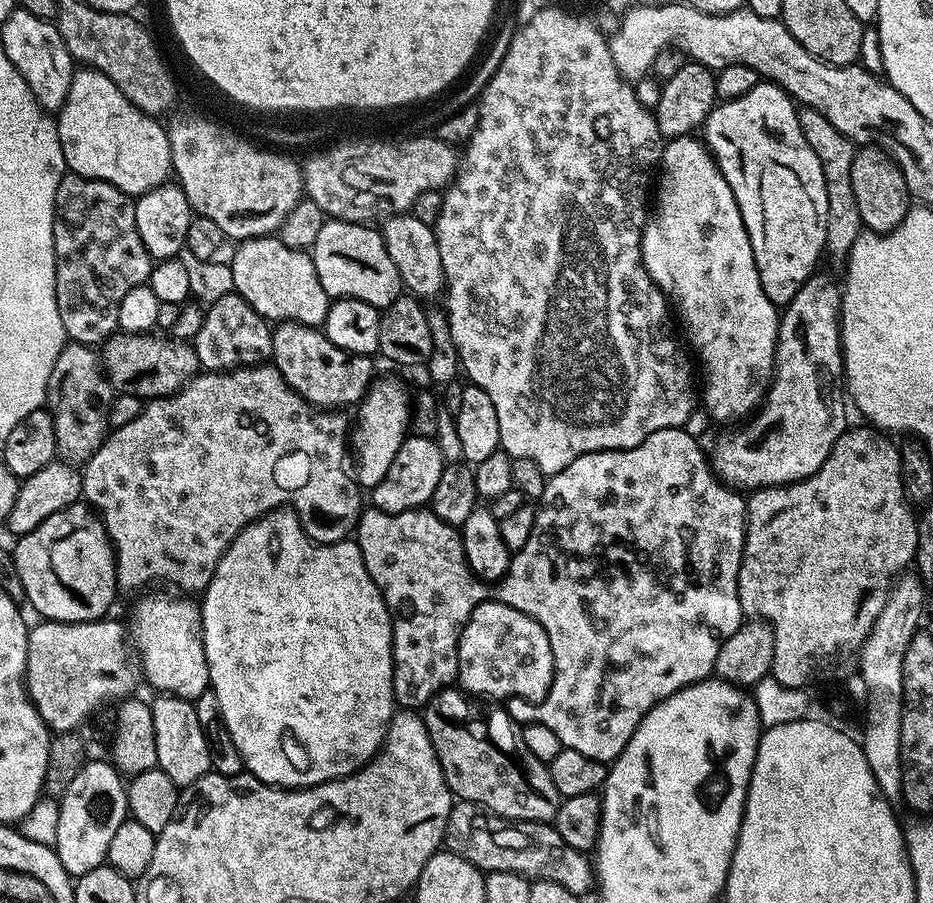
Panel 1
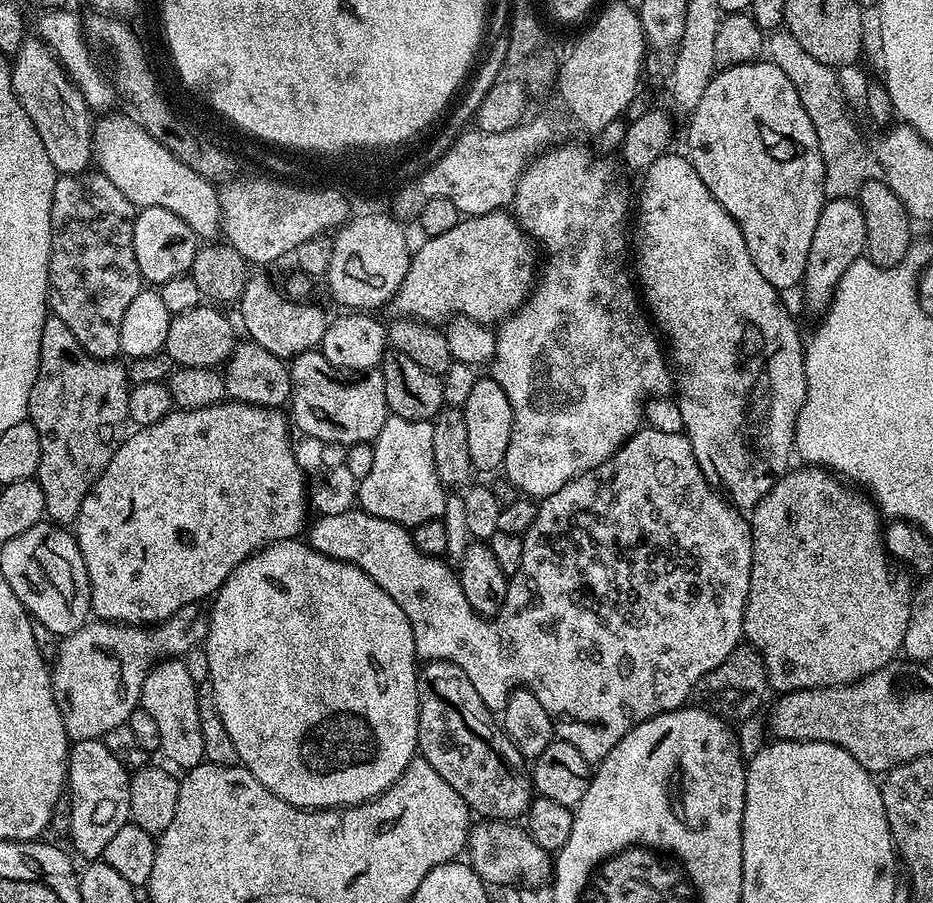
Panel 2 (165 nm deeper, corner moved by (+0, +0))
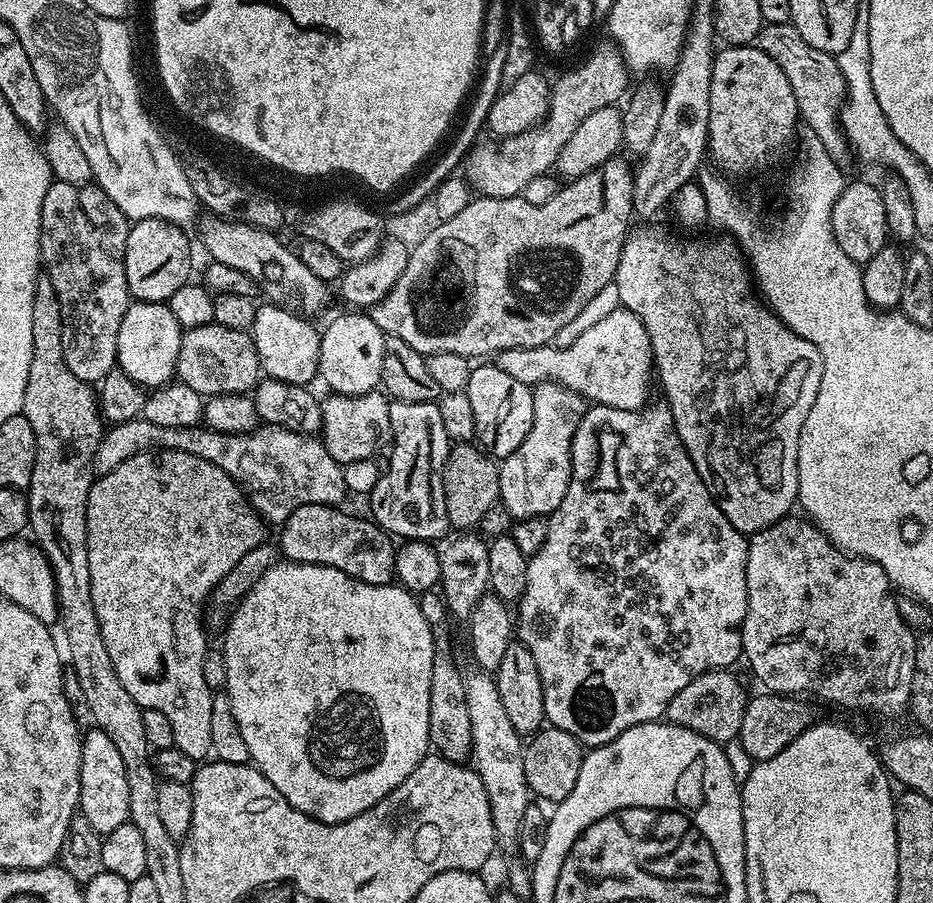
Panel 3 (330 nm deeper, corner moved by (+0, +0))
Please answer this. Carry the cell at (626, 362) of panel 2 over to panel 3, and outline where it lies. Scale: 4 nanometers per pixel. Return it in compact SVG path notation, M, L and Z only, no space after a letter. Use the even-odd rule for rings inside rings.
M542 383L532 388L534 422L526 442L499 461L500 498L508 513L517 521L552 515L572 477L572 439L586 411L586 401L578 393L560 384Z

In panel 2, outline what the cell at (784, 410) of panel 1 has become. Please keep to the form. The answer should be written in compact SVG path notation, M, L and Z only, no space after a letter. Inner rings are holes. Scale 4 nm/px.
M829 199L825 203L822 214L818 214L818 227L814 229L814 238L810 242L810 254L806 258L806 270L802 281L804 288L804 300L812 308L823 309L831 301L832 295L836 293L836 286L842 274L853 262L861 259L866 252L866 218L862 218L862 210L855 199L846 200Z

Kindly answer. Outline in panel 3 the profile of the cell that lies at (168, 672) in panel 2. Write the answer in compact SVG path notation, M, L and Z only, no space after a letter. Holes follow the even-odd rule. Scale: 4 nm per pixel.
M159 450L154 452L143 452L134 458L130 458L126 462L122 462L122 466L118 466L114 470L104 472L100 477L93 479L92 489L88 495L88 509L86 510L86 534L88 535L88 557L90 558L90 595L94 598L94 614L98 614L98 626L102 626L102 642L106 642L106 651L110 653L110 662L114 662L114 674L118 674L118 682L122 682L122 686L126 686L126 694L130 694L130 698L134 698L134 702L140 708L149 708L150 710L158 710L162 714L166 714L166 718L170 718L170 726L174 729L174 746L178 750L182 750L182 754L186 754L186 758L195 760L197 762L204 762L212 756L212 743L210 742L210 710L212 709L212 697L214 695L213 689L206 686L206 677L202 675L202 662L206 658L206 654L210 651L210 644L208 644L208 636L204 633L206 631L206 605L209 603L209 597L212 592L222 582L222 578L234 569L239 561L250 550L254 550L259 544L265 543L266 536L264 536L264 528L266 529L265 521L257 516L256 511L248 505L248 500L244 496L244 491L238 487L235 482L226 474L226 470L222 470L218 466L214 466L214 462L206 462L206 458L198 458L191 456L185 452L161 452Z

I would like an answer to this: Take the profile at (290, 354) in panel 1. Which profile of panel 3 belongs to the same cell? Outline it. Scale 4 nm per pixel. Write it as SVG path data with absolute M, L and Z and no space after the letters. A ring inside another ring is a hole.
M383 391L367 392L362 396L337 396L328 394L320 405L322 416L322 439L324 449L337 464L349 466L359 460L368 460L376 448L389 443L392 439L390 426L389 397Z

